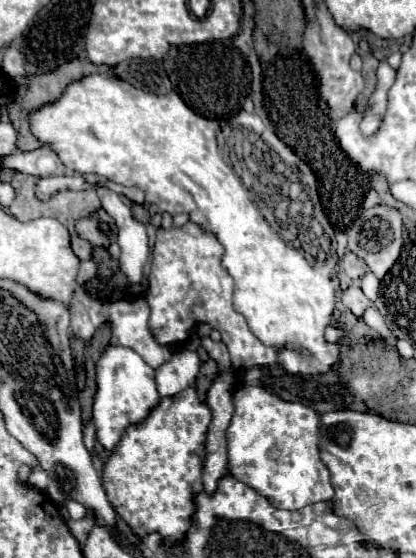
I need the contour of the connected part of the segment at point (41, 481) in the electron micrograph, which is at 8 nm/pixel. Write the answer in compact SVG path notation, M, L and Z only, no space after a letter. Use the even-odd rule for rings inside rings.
M35 467L35 469L31 471L29 479L27 479L27 483L29 483L29 485L35 485L37 489L45 489L45 487L47 487L47 481L49 481L47 473L43 473L43 469L39 469L39 467Z

